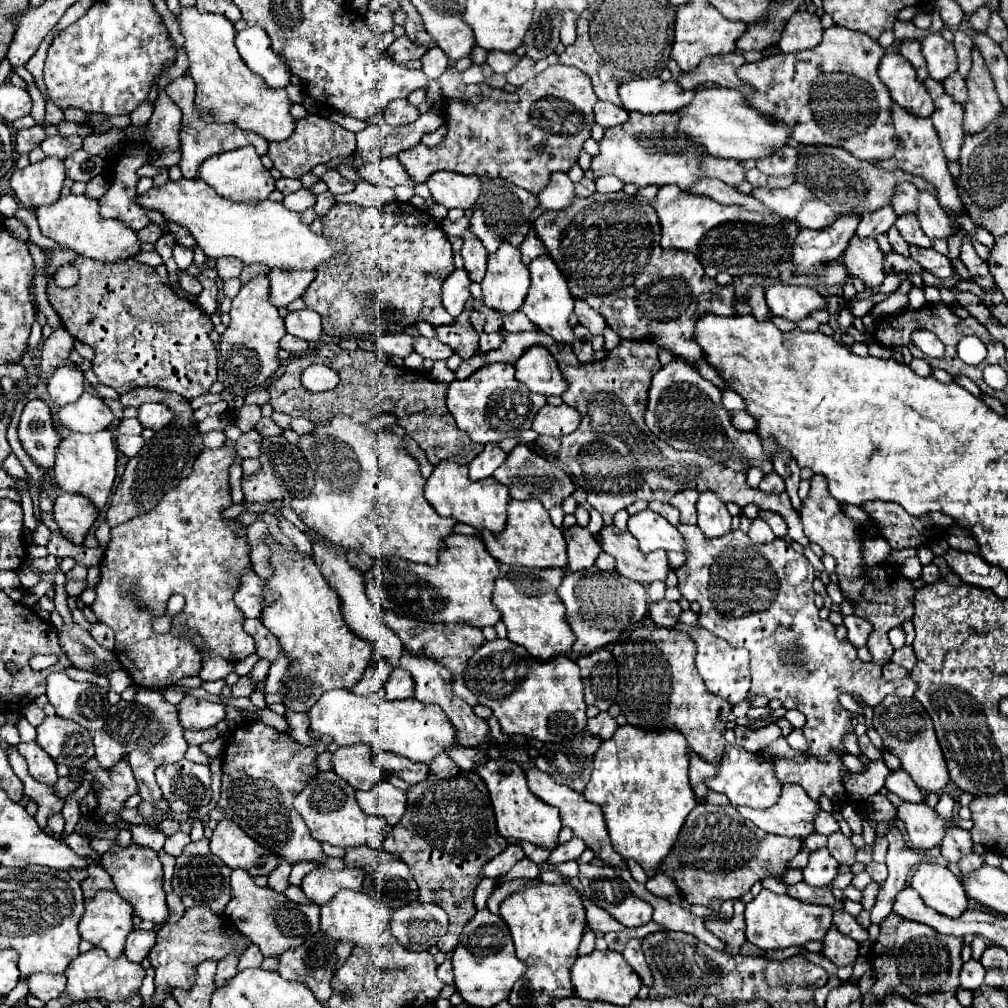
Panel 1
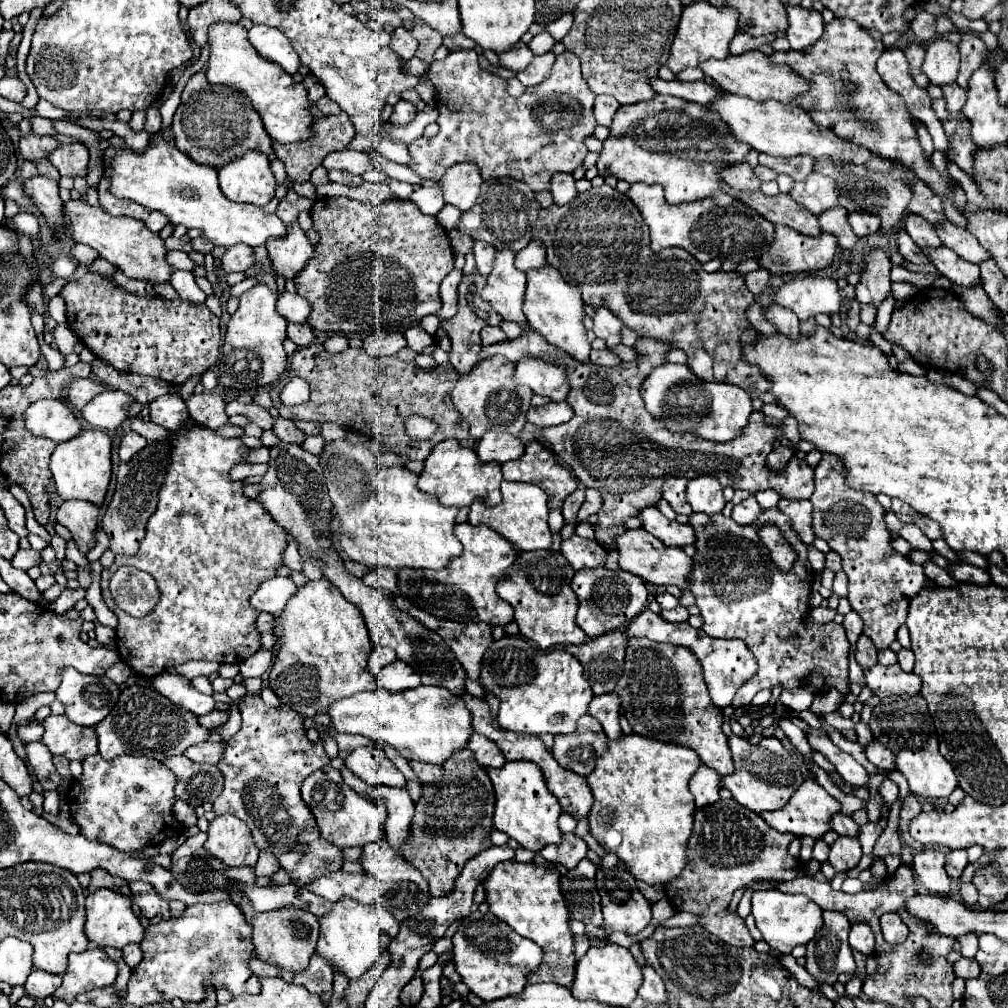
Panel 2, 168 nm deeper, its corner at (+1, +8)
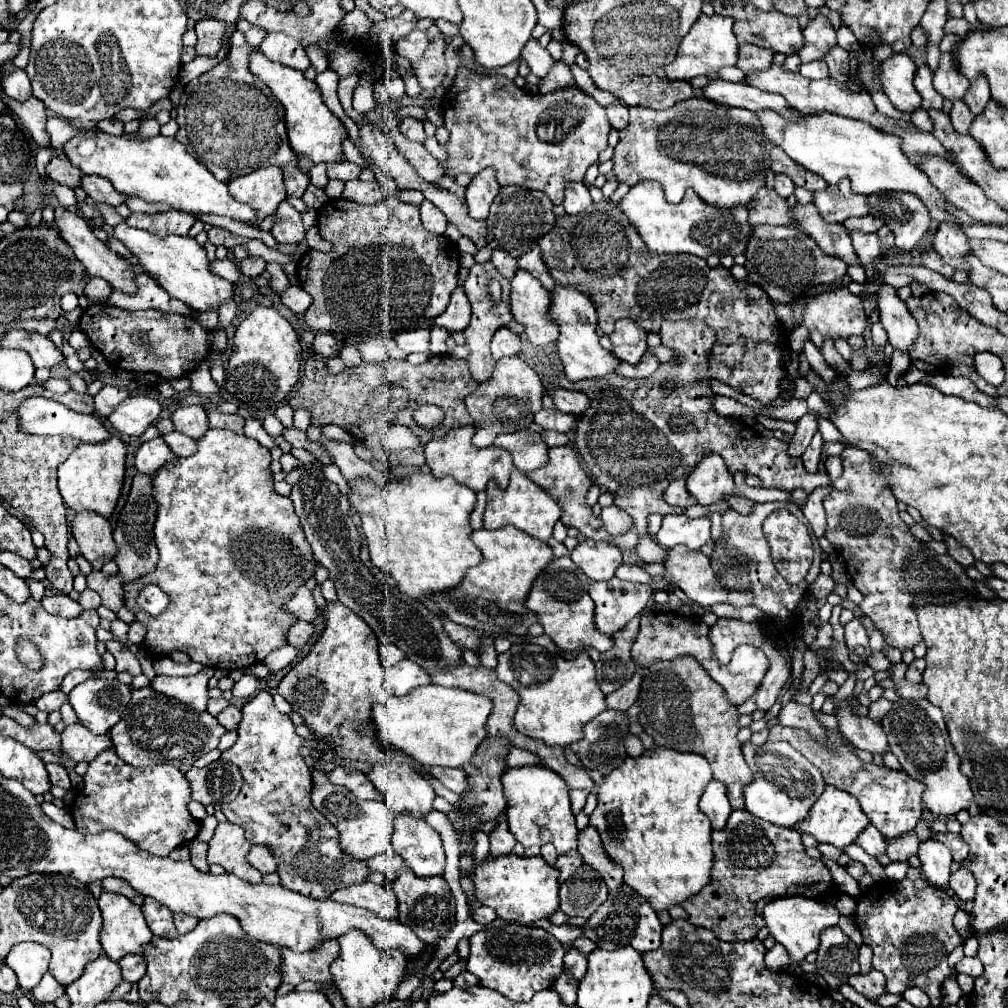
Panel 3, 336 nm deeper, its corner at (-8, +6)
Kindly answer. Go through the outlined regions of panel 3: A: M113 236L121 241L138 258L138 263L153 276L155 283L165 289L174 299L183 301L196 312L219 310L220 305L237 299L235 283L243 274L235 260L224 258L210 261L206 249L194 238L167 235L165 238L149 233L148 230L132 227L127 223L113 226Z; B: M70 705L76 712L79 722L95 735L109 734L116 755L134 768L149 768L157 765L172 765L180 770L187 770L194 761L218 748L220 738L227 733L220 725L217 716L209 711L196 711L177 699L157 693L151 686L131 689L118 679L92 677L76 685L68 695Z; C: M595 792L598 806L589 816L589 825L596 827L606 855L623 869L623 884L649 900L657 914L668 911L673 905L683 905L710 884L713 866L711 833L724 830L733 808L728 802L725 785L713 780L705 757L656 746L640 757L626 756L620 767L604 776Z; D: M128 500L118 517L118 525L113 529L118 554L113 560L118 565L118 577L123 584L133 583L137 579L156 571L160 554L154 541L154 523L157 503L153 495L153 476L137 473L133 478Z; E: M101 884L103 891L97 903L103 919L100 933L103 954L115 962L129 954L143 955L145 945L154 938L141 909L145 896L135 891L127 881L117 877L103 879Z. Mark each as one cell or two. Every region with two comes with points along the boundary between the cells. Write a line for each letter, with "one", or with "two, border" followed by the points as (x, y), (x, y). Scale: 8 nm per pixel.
A: two, border (211, 261), (210, 269), (234, 284)
B: two, border (133, 689), (130, 692), (128, 703), (119, 721), (109, 733)
C: two, border (712, 779), (705, 786), (699, 798), (698, 807), (707, 817), (713, 830)
D: one
E: two, border (103, 890), (127, 896), (140, 906)

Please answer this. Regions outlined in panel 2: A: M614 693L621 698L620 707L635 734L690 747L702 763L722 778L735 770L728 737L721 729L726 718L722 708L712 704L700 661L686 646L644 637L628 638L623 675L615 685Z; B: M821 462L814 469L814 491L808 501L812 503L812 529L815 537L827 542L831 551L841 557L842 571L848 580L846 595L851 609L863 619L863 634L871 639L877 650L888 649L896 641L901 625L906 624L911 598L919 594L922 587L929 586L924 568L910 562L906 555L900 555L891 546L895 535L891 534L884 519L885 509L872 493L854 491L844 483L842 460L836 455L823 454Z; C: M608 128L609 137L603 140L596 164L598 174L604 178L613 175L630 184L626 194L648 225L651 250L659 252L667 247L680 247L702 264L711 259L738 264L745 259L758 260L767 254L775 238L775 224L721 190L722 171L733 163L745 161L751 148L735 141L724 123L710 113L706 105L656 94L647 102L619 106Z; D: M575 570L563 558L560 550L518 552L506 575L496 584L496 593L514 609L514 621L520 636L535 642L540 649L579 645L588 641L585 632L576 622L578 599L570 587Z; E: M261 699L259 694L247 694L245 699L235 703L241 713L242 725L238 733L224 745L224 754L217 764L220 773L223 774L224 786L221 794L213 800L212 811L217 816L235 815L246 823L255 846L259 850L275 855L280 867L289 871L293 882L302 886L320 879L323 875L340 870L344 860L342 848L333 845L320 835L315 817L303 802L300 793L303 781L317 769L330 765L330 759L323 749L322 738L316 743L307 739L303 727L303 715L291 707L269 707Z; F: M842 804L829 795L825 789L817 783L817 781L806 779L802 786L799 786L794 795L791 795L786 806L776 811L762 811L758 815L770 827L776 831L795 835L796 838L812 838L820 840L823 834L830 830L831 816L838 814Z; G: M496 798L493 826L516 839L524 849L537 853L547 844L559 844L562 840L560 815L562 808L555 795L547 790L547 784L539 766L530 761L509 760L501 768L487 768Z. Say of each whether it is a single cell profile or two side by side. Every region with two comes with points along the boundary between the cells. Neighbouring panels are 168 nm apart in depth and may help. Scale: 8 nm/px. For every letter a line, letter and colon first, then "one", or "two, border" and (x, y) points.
A: one
B: one
C: two, border (630, 184), (657, 183), (663, 190), (664, 198), (672, 204), (702, 198), (720, 189)
D: one
E: one
F: one
G: one

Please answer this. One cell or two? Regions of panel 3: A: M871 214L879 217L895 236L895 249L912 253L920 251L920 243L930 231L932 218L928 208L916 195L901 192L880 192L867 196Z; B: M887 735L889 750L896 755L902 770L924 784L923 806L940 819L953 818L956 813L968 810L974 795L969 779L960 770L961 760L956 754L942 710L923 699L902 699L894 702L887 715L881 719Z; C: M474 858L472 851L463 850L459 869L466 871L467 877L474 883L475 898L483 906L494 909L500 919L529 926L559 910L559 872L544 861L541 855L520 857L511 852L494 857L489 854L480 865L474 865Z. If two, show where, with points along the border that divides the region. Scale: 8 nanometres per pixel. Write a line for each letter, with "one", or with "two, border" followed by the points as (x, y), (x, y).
A: one
B: one
C: one

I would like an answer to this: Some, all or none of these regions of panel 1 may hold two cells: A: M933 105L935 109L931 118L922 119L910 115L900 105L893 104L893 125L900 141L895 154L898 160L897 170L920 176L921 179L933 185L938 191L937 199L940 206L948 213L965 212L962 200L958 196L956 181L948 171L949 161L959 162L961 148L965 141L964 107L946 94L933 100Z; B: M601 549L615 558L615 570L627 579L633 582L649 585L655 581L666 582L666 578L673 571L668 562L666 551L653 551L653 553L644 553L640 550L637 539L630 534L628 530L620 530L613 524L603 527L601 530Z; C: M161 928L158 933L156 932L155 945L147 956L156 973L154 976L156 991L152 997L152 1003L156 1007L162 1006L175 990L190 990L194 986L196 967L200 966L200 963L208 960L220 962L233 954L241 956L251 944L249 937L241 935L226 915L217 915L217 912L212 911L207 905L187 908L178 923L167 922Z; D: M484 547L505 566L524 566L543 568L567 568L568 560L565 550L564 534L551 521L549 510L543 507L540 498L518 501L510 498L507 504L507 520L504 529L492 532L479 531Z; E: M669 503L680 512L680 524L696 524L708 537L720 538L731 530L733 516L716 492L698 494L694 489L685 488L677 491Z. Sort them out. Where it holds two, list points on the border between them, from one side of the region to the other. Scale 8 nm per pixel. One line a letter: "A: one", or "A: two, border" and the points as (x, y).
A: two, border (931, 118), (931, 123), (939, 137), (940, 146), (948, 161)
B: one
C: one
D: one
E: two, border (699, 494), (695, 500), (696, 523)

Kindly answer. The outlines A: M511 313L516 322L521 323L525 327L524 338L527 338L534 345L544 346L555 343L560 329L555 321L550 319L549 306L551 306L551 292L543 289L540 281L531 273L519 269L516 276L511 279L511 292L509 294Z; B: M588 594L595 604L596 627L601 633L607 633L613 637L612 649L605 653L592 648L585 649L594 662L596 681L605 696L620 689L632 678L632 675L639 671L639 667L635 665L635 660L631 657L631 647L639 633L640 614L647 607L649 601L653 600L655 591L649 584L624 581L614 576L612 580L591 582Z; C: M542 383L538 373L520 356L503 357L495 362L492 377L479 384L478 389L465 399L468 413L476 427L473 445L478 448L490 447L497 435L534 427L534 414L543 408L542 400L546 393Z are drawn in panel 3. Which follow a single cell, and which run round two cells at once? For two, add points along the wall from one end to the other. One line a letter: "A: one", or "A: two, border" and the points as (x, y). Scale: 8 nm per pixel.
A: one
B: two, border (639, 615), (634, 616), (611, 635)
C: one

